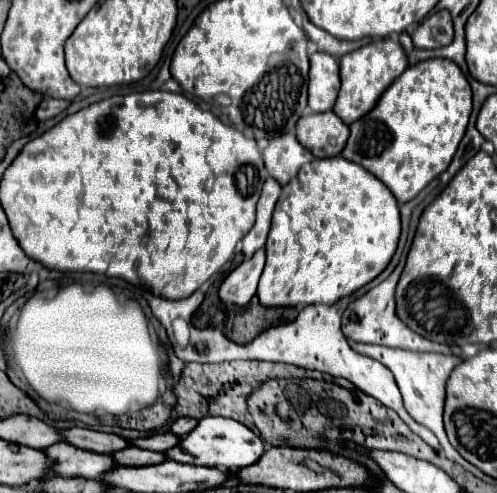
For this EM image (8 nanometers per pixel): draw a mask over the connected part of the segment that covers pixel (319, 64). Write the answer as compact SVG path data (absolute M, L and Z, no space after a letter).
M312 53L308 73L308 107L316 113L330 111L338 89L338 59L328 53Z

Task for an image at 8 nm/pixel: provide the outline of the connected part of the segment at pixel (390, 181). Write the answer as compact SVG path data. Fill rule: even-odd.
M426 59L406 67L406 71L392 81L382 93L376 107L358 121L350 123L350 137L342 149L342 157L362 165L374 177L378 177L402 205L418 195L434 177L438 177L452 161L460 139L464 137L468 117L472 111L472 91L464 73L450 59Z

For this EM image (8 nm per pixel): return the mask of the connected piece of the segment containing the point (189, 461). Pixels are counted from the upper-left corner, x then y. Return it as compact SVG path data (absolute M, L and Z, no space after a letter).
M204 417L172 449L164 451L164 457L168 457L170 461L176 461L176 463L232 471L232 469L240 469L250 463L256 463L256 459L260 457L260 451L264 451L262 439L258 435L254 435L242 423L238 423L234 419L226 419L226 417Z

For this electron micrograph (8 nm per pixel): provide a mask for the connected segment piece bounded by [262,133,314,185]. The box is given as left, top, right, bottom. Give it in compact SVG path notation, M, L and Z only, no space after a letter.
M294 133L280 135L276 139L270 139L268 147L262 151L264 165L268 173L280 183L290 183L302 165L310 163L314 157L298 143Z

